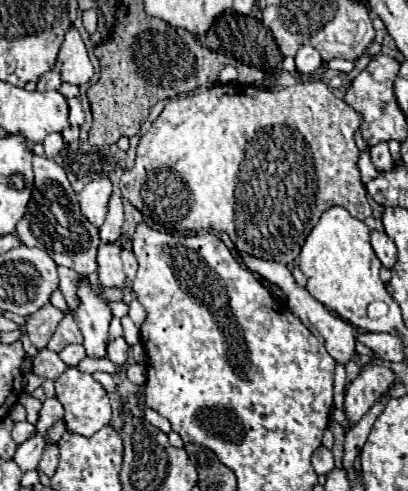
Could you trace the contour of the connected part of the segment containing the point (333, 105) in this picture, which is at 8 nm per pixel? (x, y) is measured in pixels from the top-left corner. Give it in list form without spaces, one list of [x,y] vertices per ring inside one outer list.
[[[321,81],[297,83],[283,91],[241,83],[199,87],[193,95],[167,101],[163,113],[139,139],[135,165],[121,177],[119,189],[135,209],[169,233],[227,233],[239,251],[289,265],[299,257],[307,235],[327,209],[341,205],[359,221],[369,217],[371,205],[359,175],[359,151],[353,139],[359,125],[361,115]]]

